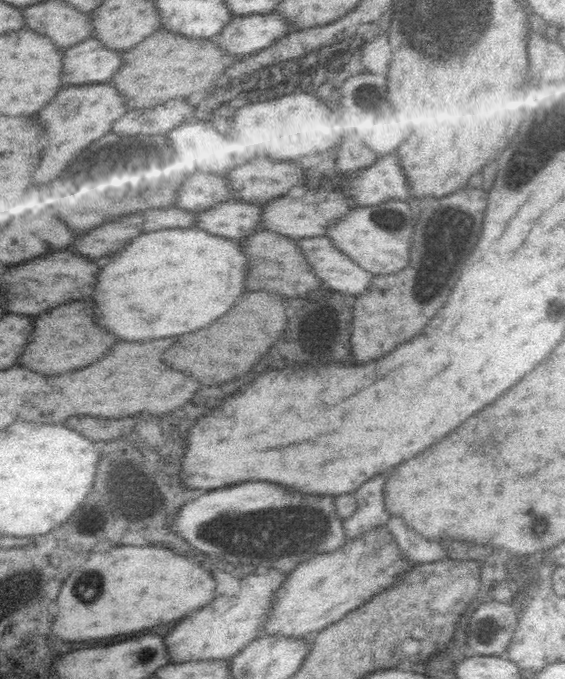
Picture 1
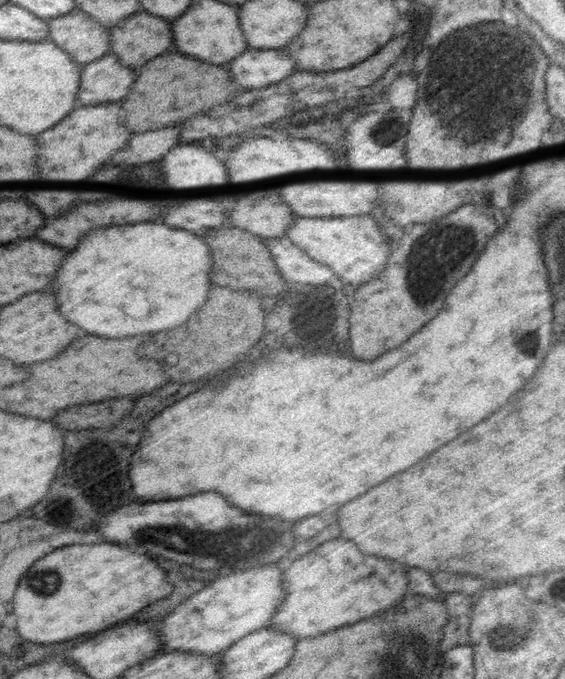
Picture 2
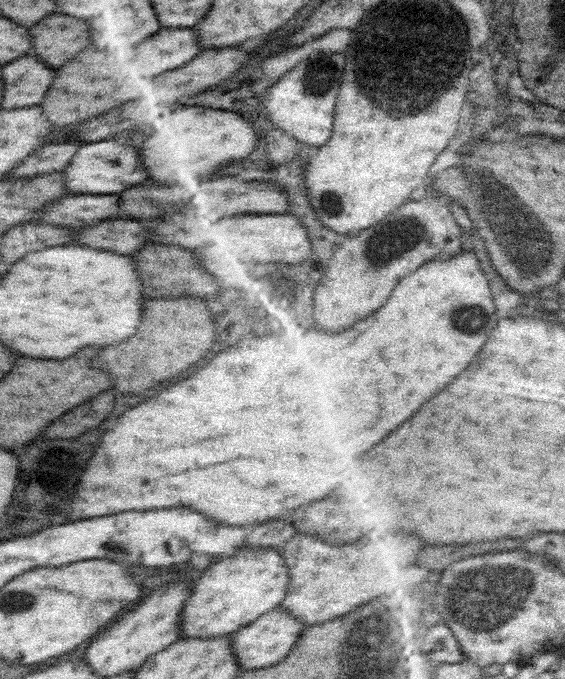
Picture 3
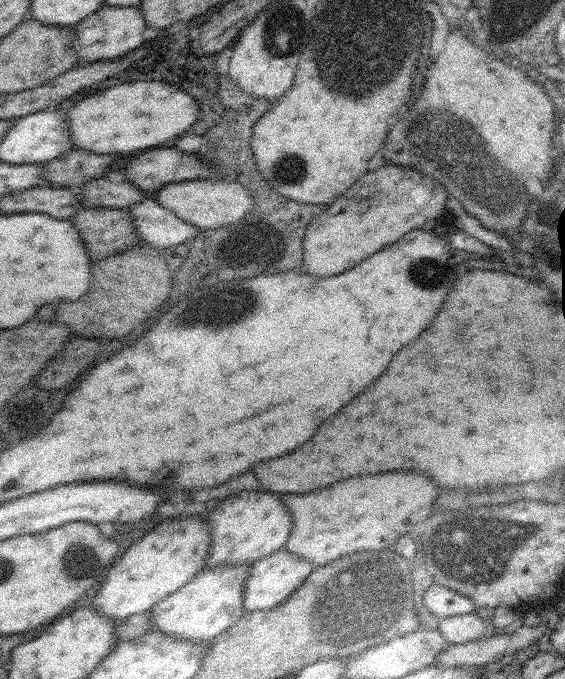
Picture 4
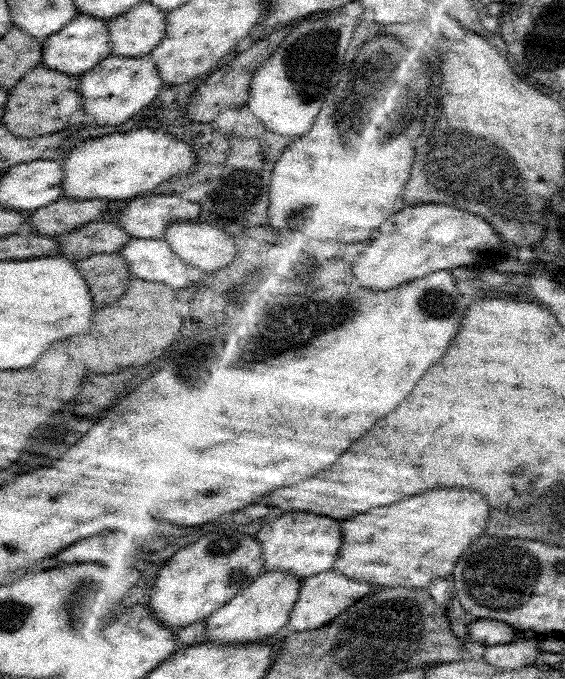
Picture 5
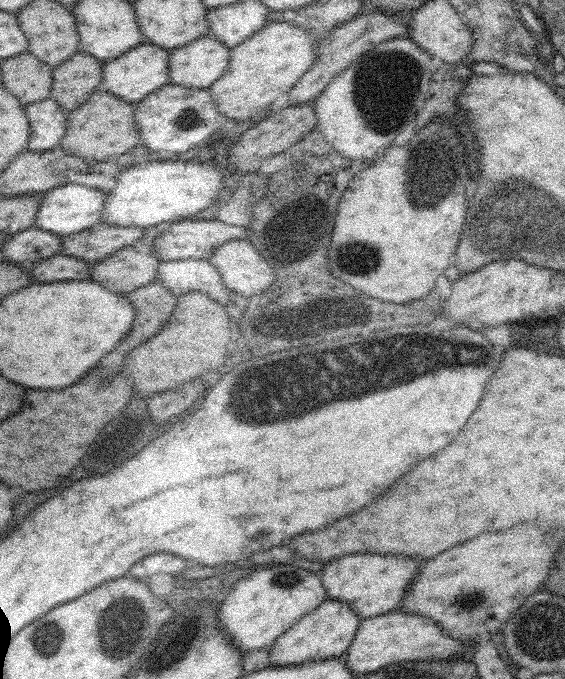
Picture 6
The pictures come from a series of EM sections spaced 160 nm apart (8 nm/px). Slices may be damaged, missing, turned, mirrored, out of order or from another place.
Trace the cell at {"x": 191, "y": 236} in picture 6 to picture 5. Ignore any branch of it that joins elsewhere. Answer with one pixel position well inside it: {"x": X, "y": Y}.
{"x": 148, "y": 218}

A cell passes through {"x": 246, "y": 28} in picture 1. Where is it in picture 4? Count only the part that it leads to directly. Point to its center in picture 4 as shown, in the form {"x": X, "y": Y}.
{"x": 108, "y": 34}

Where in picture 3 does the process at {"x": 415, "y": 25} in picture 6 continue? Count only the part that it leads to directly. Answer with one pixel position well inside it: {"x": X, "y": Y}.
{"x": 480, "y": 26}

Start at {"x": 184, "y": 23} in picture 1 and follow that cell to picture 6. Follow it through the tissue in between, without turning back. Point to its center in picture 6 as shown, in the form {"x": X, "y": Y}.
{"x": 134, "y": 76}

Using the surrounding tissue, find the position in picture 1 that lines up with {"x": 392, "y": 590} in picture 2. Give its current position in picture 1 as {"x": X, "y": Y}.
{"x": 426, "y": 563}

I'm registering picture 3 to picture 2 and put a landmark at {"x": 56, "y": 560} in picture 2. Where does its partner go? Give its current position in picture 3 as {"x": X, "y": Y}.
{"x": 33, "y": 580}

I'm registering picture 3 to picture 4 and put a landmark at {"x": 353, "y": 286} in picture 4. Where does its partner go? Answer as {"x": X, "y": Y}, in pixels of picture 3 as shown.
{"x": 378, "y": 323}

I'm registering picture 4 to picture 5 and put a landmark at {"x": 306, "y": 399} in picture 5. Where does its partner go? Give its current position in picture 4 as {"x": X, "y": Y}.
{"x": 276, "y": 367}

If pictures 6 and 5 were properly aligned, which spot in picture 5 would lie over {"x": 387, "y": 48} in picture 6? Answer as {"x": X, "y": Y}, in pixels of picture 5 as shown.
{"x": 309, "y": 12}

